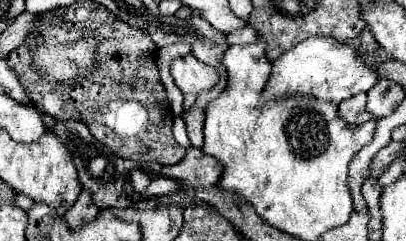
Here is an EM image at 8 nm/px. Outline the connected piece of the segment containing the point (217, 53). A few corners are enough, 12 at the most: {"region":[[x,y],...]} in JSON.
{"region":[[195,43],[191,53],[213,65],[223,77],[225,67],[219,63],[227,47],[211,47],[207,43]]}

